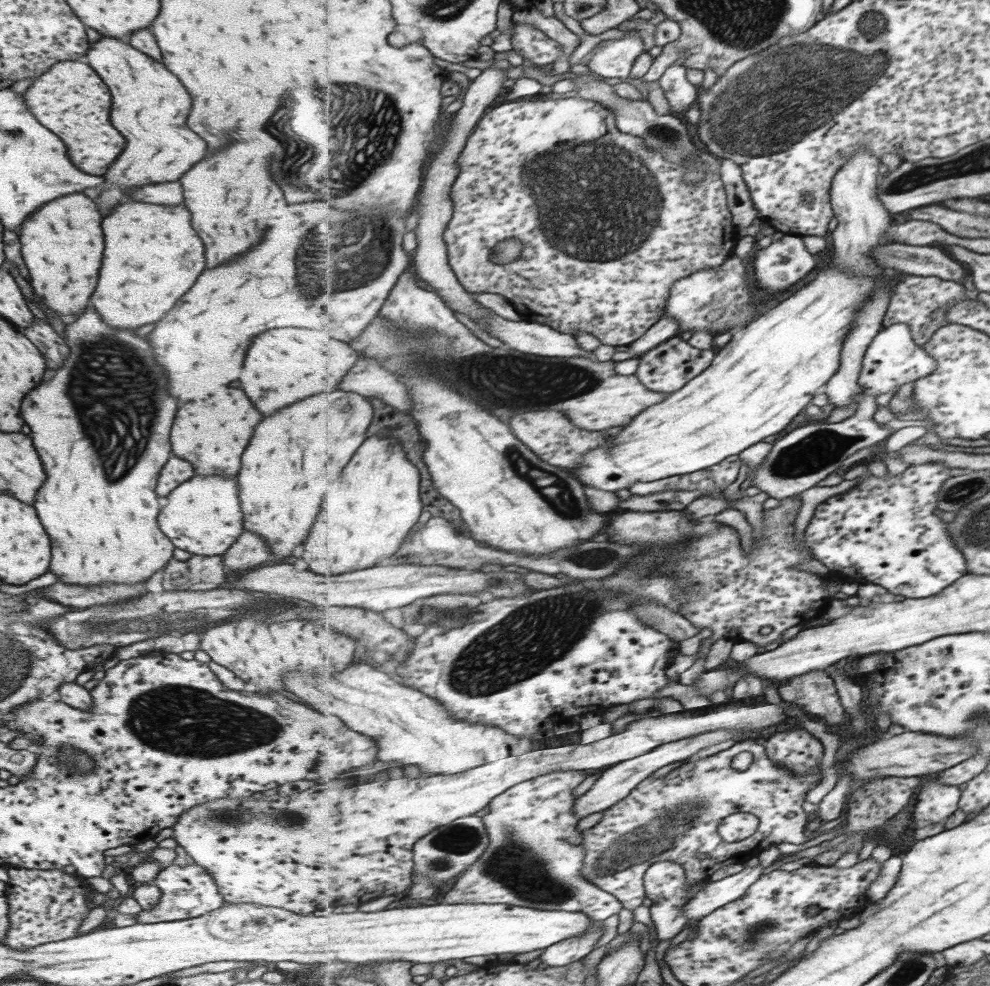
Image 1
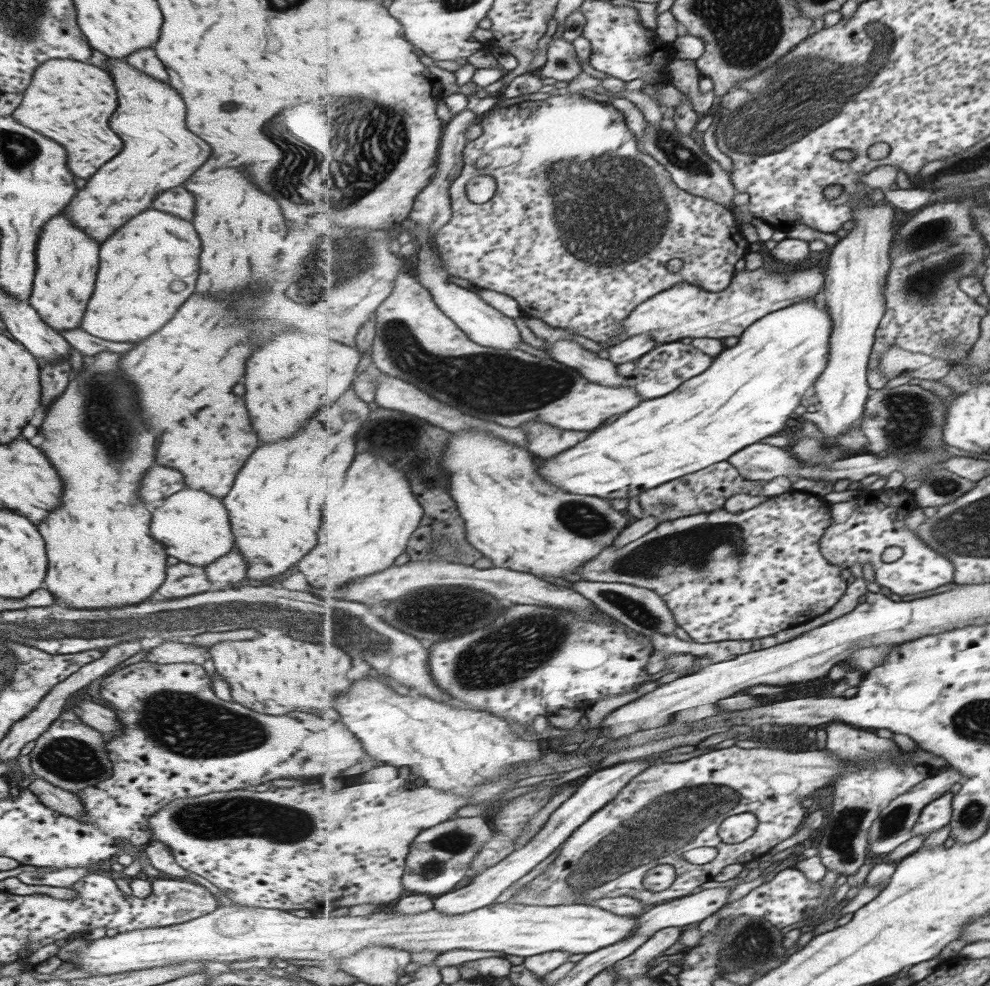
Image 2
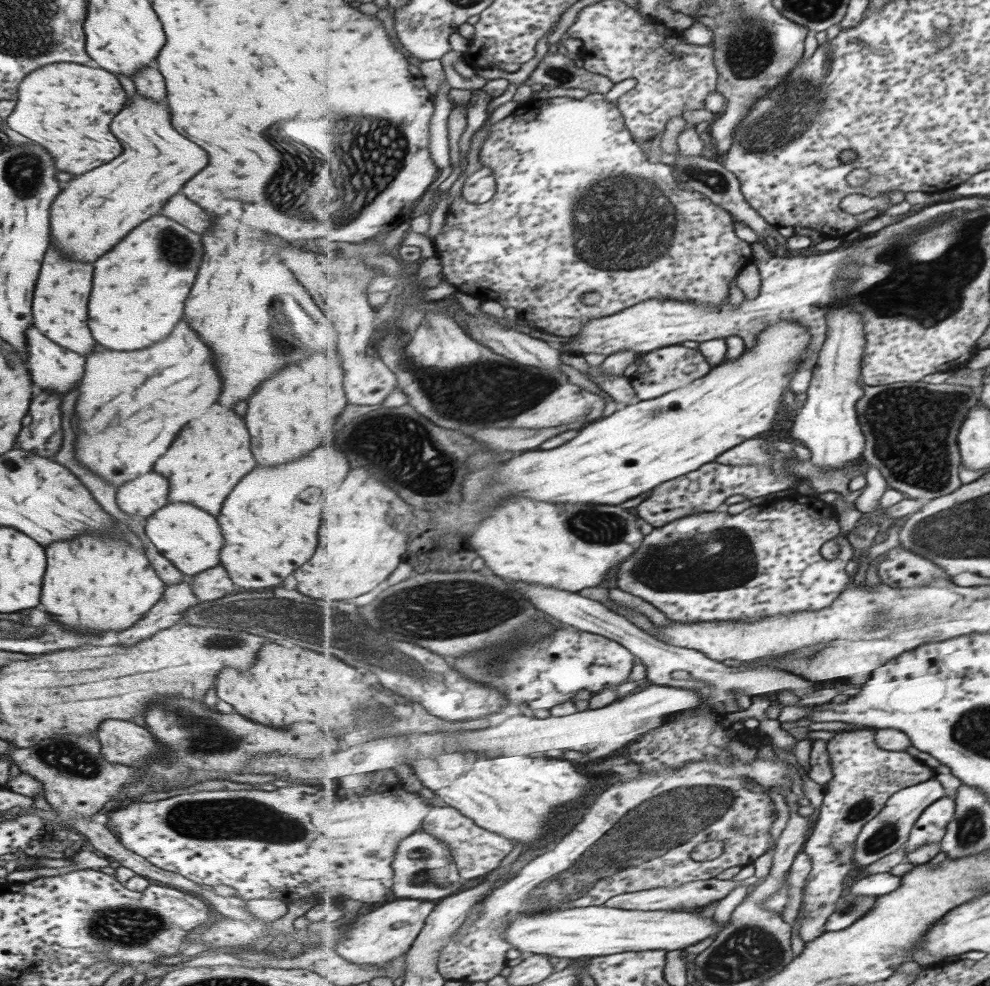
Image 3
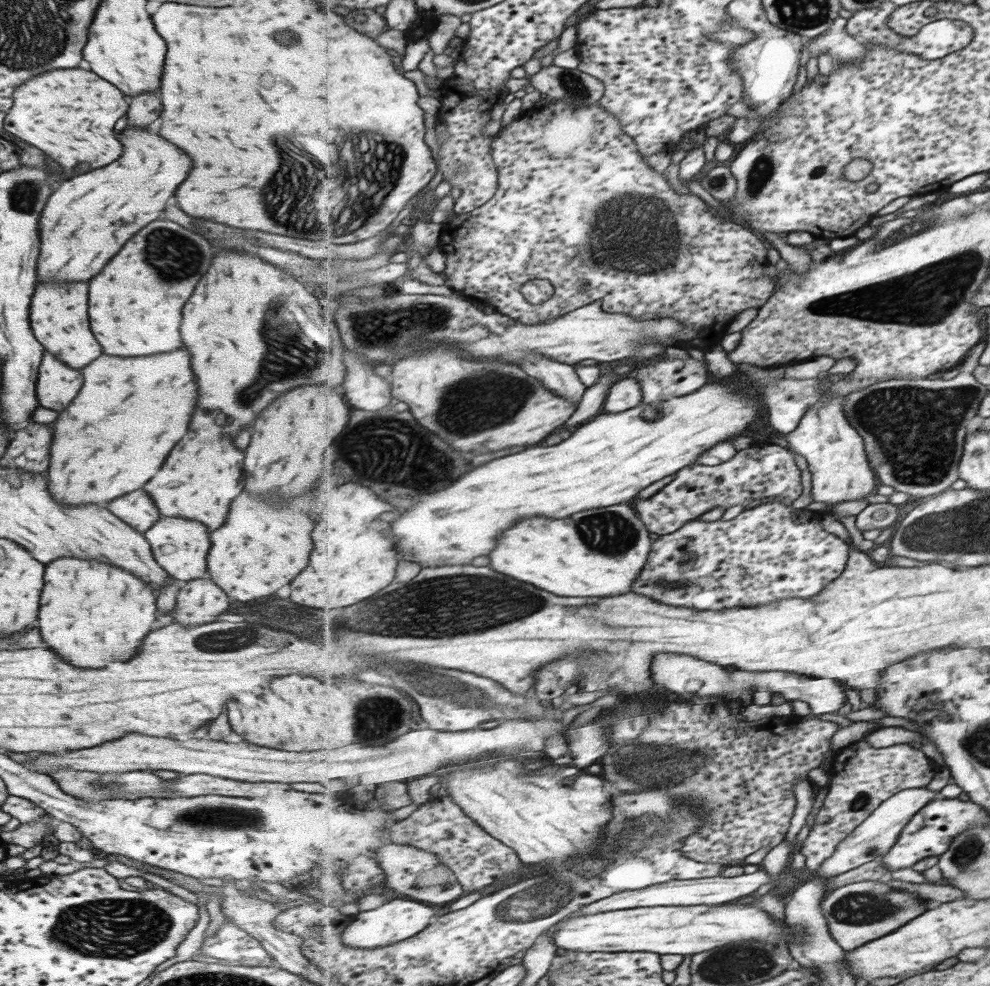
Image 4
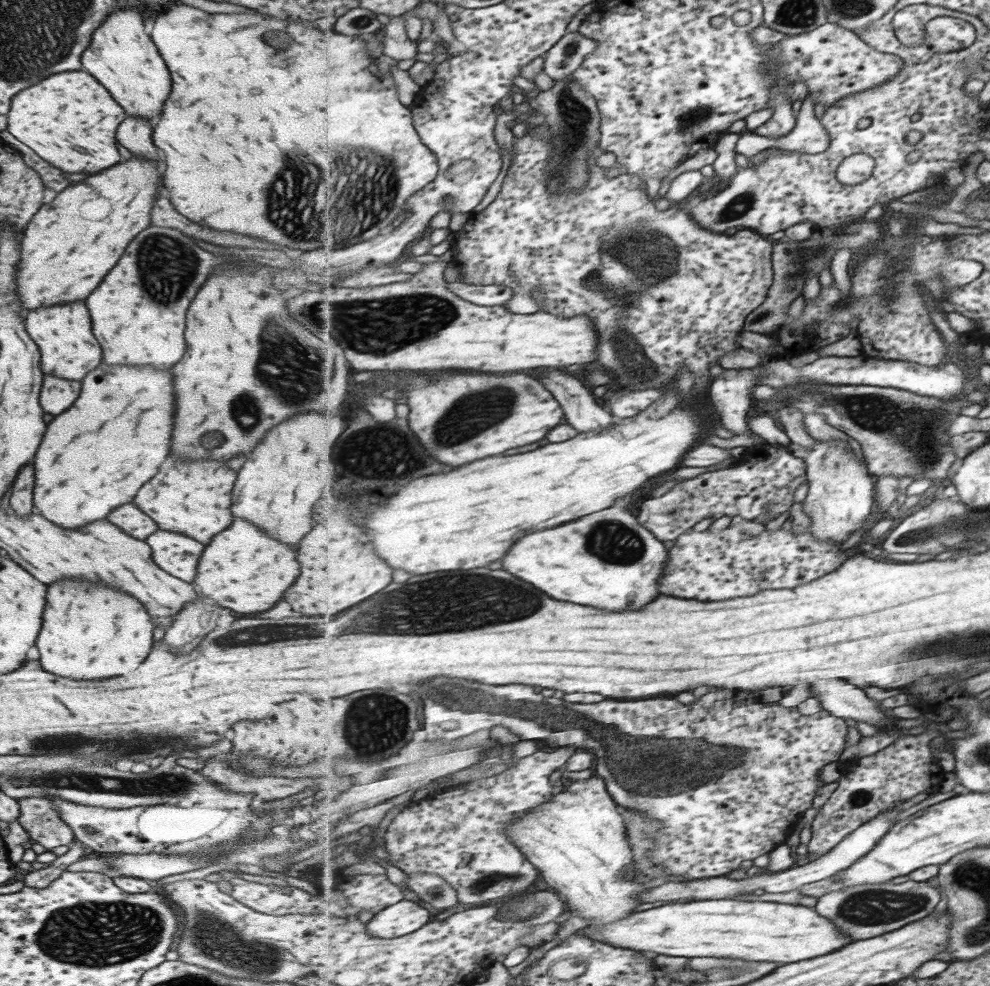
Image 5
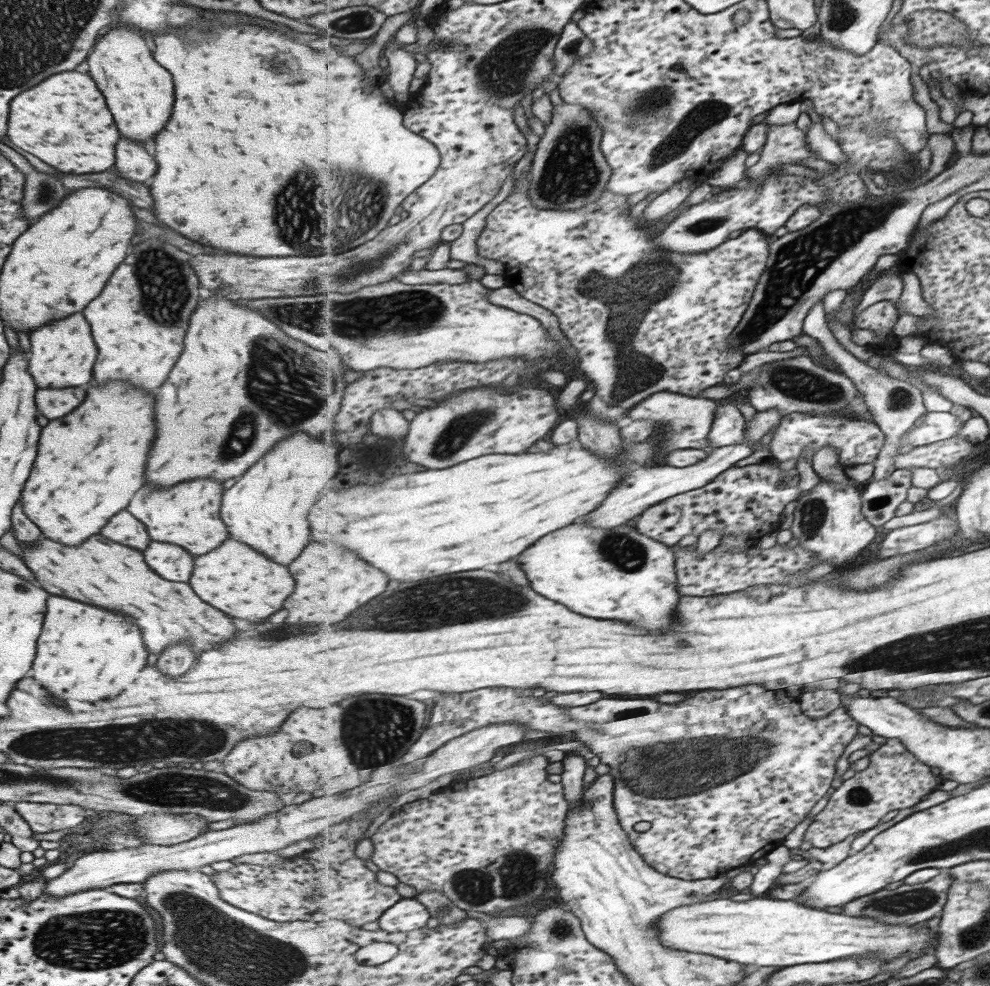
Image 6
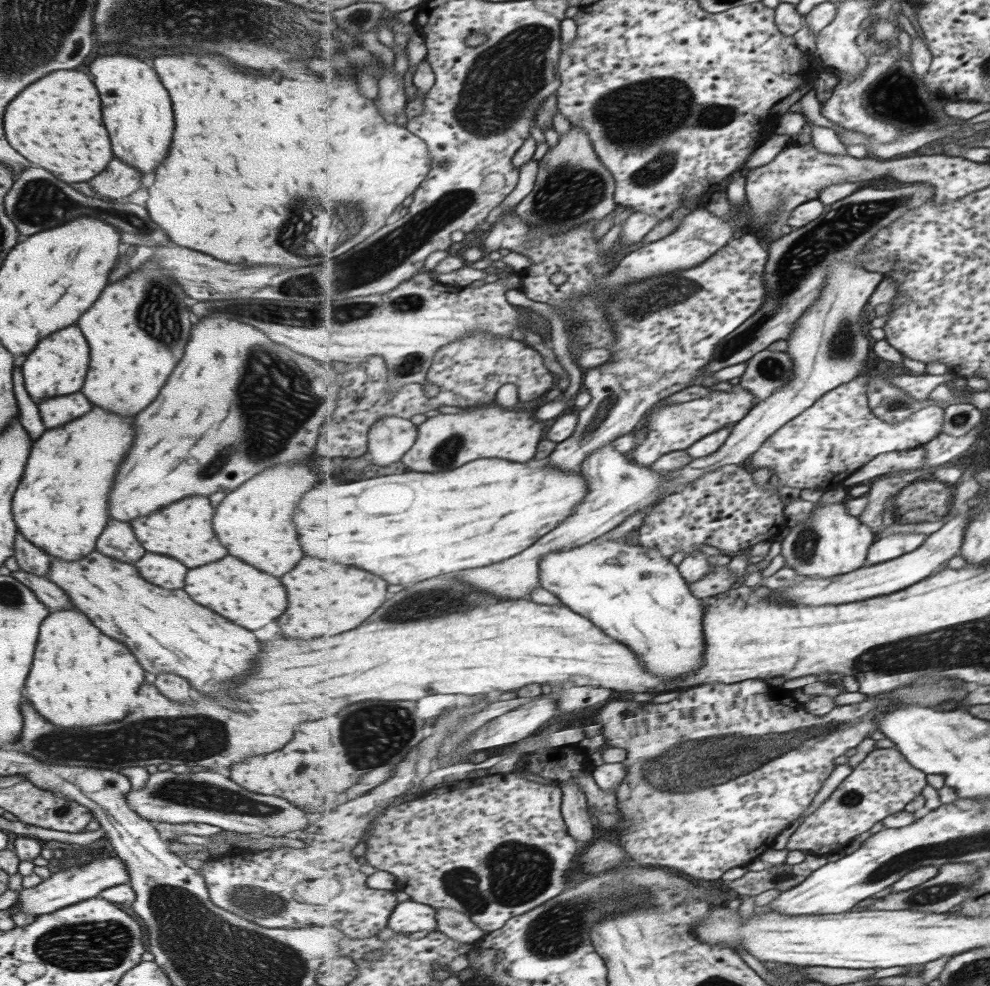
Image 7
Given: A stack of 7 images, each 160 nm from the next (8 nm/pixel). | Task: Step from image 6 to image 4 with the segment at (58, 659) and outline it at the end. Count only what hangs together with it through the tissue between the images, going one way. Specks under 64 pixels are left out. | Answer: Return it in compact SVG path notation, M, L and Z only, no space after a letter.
M59 557L44 566L42 589L38 602L37 626L40 638L63 660L79 668L103 668L111 662L123 662L141 646L141 639L155 624L156 596L149 585L138 576L96 560Z

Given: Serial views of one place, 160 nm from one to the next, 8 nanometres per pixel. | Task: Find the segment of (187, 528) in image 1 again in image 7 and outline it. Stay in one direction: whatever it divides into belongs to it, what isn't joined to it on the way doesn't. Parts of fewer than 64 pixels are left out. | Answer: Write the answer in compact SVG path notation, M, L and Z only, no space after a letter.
M144 551L133 564L139 576L151 584L167 590L183 588L188 568L170 556Z

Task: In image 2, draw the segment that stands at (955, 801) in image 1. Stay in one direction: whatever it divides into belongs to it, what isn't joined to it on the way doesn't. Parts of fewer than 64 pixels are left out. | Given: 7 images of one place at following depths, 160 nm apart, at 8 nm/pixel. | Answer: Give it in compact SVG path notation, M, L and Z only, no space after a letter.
M949 791L925 806L913 834L929 835L950 824L953 818L954 794Z

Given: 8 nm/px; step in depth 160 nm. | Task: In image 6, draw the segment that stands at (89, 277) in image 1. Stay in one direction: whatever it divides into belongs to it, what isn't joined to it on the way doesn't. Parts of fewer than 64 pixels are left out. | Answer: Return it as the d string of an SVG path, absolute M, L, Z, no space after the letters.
M81 312L71 314L63 320L55 320L53 324L43 324L34 328L29 334L29 360L27 372L31 372L37 388L67 388L81 386L91 380L91 368L97 356L97 348L91 340L89 326Z

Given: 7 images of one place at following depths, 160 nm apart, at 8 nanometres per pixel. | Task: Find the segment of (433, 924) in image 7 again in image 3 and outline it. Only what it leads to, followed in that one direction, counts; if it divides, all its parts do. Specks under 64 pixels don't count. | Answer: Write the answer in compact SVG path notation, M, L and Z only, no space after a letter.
M395 900L364 916L357 916L353 920L347 919L351 927L345 939L339 941L336 952L353 964L386 966L388 962L403 957L410 951L434 910L435 902Z

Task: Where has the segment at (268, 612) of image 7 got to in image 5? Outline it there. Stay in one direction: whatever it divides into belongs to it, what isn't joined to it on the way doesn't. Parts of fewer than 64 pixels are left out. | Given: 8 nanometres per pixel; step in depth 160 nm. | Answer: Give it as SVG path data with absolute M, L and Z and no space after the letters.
M233 518L229 528L215 534L204 546L192 583L196 592L222 608L246 615L269 610L299 574L295 546L269 538L255 524Z

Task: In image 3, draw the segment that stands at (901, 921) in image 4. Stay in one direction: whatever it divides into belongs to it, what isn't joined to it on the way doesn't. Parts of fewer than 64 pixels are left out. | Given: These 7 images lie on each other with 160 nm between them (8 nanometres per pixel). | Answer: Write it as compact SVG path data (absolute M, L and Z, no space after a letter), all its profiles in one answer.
M850 889L847 895L841 896L837 901L835 913L826 922L824 929L827 932L839 932L849 928L860 918L867 916L875 908L877 900L877 896L855 895Z

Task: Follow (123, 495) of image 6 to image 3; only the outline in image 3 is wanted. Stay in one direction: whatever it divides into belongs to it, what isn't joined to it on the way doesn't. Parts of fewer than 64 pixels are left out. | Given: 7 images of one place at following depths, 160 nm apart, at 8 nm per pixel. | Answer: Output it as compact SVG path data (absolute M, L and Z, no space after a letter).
M179 320L167 334L167 338L150 344L147 348L127 352L107 350L101 354L87 354L85 357L79 396L75 402L79 436L75 442L77 452L74 458L116 489L125 481L149 472L153 466L151 462L155 462L163 454L163 448L171 444L179 428L205 412L221 392L221 380L217 370L213 368L211 350L191 328L187 328L185 320Z

